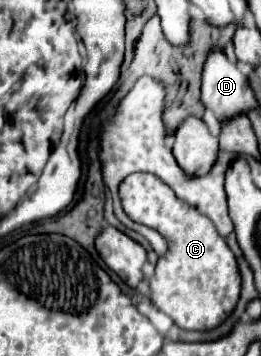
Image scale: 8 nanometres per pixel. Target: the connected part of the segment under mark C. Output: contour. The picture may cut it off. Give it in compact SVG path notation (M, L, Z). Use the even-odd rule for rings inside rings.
M153 174L127 176L119 186L119 194L123 210L131 220L151 226L171 240L167 254L157 260L155 276L149 280L153 304L181 328L209 330L219 326L237 304L241 276L233 252L217 234L211 220L177 200L173 190Z

